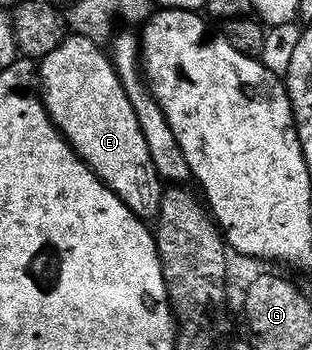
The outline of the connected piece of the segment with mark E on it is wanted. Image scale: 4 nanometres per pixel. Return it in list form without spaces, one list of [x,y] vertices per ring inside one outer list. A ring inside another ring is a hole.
[[[66,36],[63,44],[51,55],[39,61],[39,93],[49,112],[49,118],[61,131],[61,136],[81,156],[89,170],[110,189],[131,212],[142,219],[159,218],[163,182],[151,163],[151,151],[147,151],[147,139],[143,139],[143,127],[139,127],[139,115],[131,107],[131,99],[121,86],[121,80],[110,54],[90,37]]]

